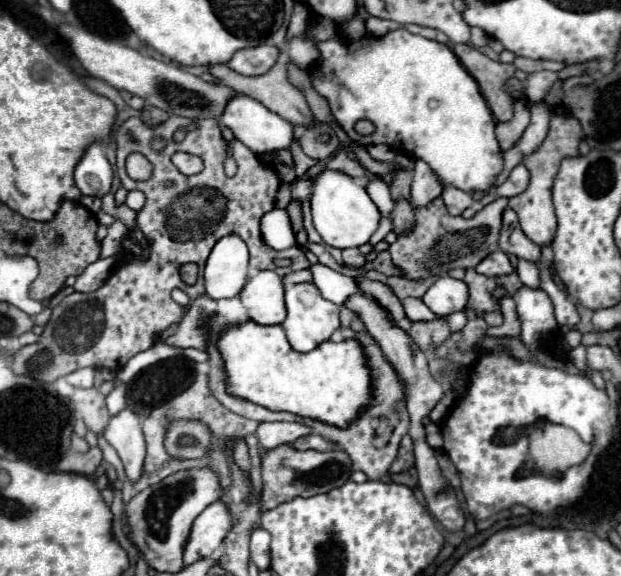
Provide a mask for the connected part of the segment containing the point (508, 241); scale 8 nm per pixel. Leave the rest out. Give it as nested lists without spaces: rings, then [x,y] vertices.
[[[505,209],[503,211],[503,227],[501,227],[501,241],[499,241],[499,247],[505,251],[505,253],[511,253],[515,257],[521,257],[521,259],[527,259],[527,261],[533,261],[537,263],[541,259],[541,251],[539,251],[539,245],[533,243],[519,227],[519,219],[515,215],[515,211],[511,209]]]

